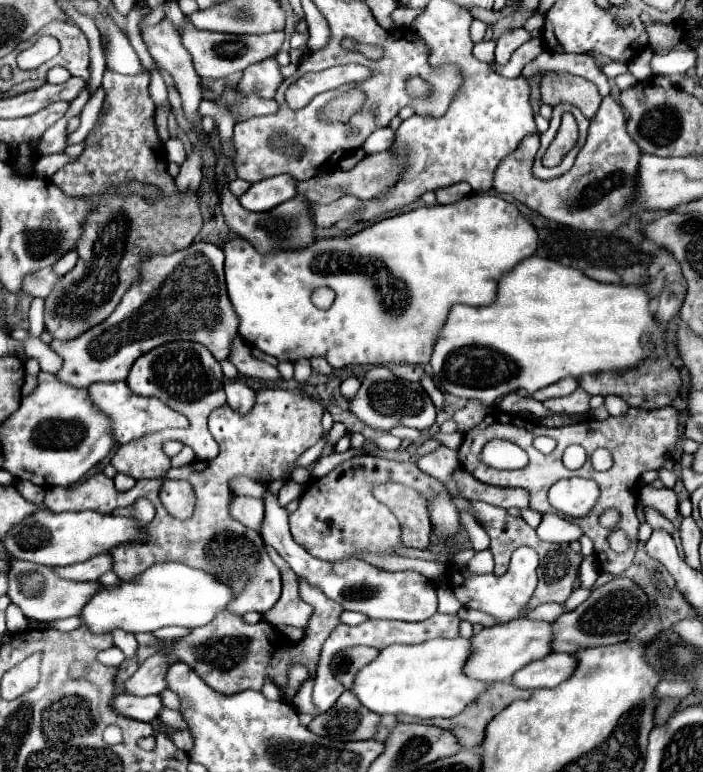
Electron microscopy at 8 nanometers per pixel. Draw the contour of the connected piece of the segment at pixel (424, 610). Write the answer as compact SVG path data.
M269 483L265 485L265 517L261 523L261 537L267 545L275 547L279 555L291 565L291 569L307 579L311 585L319 587L329 599L337 601L343 609L347 611L359 611L367 615L369 619L395 619L395 621L425 621L433 613L437 613L437 595L435 595L435 585L423 577L421 573L415 571L401 571L401 573L389 573L377 567L371 567L369 563L361 559L347 559L347 561L335 561L327 563L323 559L315 559L309 555L301 545L297 545L289 533L289 523L287 523L287 511L279 505L277 495L269 489Z

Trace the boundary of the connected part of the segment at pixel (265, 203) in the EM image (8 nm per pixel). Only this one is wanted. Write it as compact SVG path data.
M277 175L251 185L239 201L247 211L263 213L277 207L279 203L289 201L295 195L295 179L291 175Z

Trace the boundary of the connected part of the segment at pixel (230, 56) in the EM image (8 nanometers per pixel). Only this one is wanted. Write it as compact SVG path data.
M189 21L185 23L185 29L181 33L185 49L193 57L193 65L199 77L207 79L225 79L231 73L243 71L249 65L263 61L267 57L273 57L279 53L283 41L285 41L283 31L267 33L267 35L229 35L229 33L213 33L213 31L199 31L195 29Z

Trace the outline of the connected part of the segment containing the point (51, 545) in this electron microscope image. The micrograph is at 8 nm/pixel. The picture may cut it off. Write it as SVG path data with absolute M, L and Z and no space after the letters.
M39 509L35 511L35 515L23 519L19 527L13 527L11 533L3 537L1 545L9 559L31 561L47 567L57 567L57 565L63 567L63 565L87 561L93 555L107 553L115 545L129 543L141 537L143 537L141 527L135 527L135 521L127 517L113 517L95 511L53 513L49 509Z

